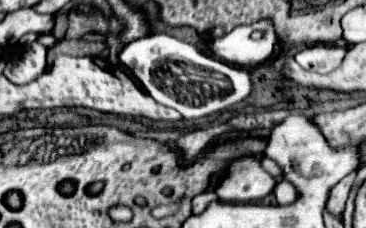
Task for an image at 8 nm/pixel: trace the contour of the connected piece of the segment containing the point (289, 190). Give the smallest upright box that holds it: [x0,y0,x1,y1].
[274,180,298,204]

